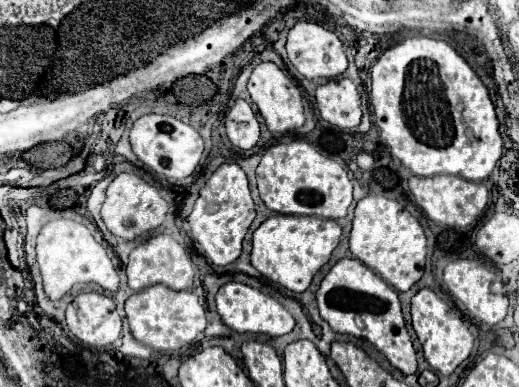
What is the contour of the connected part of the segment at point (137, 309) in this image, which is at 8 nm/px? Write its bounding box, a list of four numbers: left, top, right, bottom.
[126,284,206,352]

